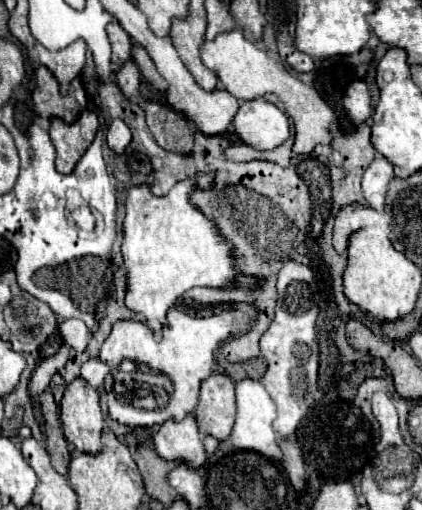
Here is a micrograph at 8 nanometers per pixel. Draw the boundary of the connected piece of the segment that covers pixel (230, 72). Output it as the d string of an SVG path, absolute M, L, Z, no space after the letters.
M239 29L219 33L213 41L205 41L201 45L201 59L205 67L217 73L221 85L233 97L249 101L265 93L275 93L283 101L285 111L295 125L295 145L293 145L295 155L301 155L301 153L307 155L313 151L315 145L331 143L329 125L331 121L335 121L333 109L319 97L319 93L313 87L301 83L281 61L267 57L265 49L247 41Z

